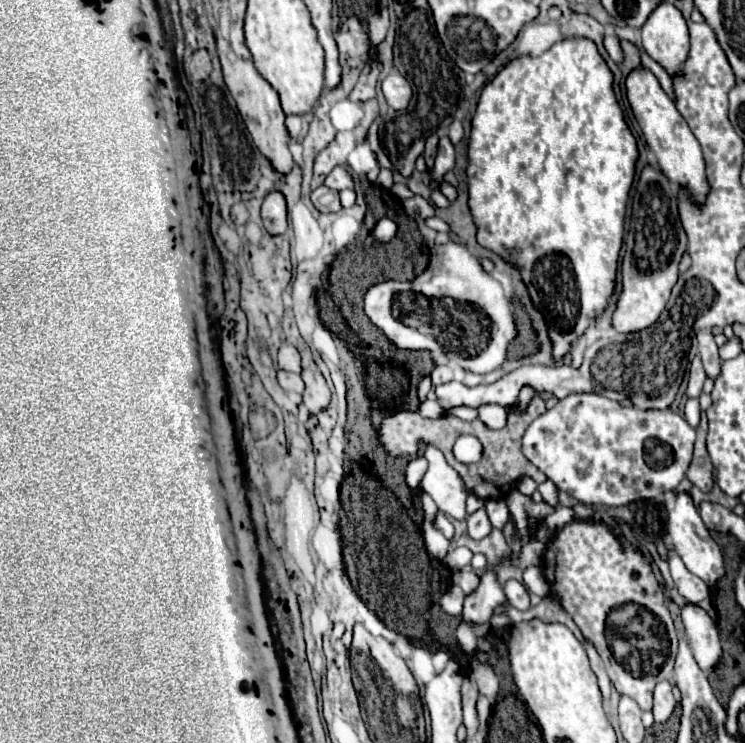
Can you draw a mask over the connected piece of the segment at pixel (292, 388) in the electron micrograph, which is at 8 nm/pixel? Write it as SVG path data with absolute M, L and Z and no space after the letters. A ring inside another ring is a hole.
M280 370L280 372L278 372L278 384L280 384L282 390L286 390L286 392L298 392L298 394L302 394L302 390L304 390L304 382L302 382L300 374L294 374L294 372L284 372L284 370Z

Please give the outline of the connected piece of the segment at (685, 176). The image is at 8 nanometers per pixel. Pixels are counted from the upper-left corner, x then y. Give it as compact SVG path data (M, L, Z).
M644 66L634 68L626 76L626 94L628 94L628 102L632 106L634 118L644 132L646 144L656 154L662 172L670 180L686 186L694 194L694 200L698 204L702 204L706 194L708 194L708 180L706 180L706 174L704 174L702 150L700 150L700 144L698 144L696 136L690 132L688 124L684 122L684 118L676 110L674 100L662 90L658 78Z

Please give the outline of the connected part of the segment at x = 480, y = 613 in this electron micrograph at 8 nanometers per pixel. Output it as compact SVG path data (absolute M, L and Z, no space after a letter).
M486 572L480 578L480 586L470 596L466 596L462 620L470 624L484 624L492 618L496 606L502 602L504 602L504 592L496 582L496 574Z

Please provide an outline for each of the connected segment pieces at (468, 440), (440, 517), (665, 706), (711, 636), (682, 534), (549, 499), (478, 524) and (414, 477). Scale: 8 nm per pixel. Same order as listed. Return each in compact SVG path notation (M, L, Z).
M460 436L454 444L454 456L458 462L464 462L464 464L478 462L482 458L482 446L472 436Z
M436 512L436 516L434 516L434 526L450 540L452 538L452 534L454 534L454 526L450 524L450 520L444 516L444 512Z
M658 682L654 688L654 708L652 708L656 724L666 722L672 716L674 706L676 706L676 700L672 694L672 686L668 682Z
M694 602L682 606L682 622L698 666L708 674L722 656L716 622L704 608Z
M676 492L676 502L674 508L668 512L668 536L676 548L676 552L680 554L684 566L696 574L698 578L702 578L710 588L716 586L716 582L724 576L724 564L722 564L722 552L718 548L718 544L710 538L706 524L700 518L698 508L692 502L692 496L688 492Z
M550 480L538 484L538 492L542 494L542 500L546 504L558 504L558 488Z
M480 508L478 512L474 512L472 516L468 516L468 536L474 538L474 540L482 540L490 534L492 526L488 522L488 516L486 516L486 510Z
M416 458L416 460L412 460L408 464L408 468L406 468L406 484L408 484L408 488L412 488L412 490L420 488L420 482L422 482L422 476L424 476L426 468L428 468L426 458Z

